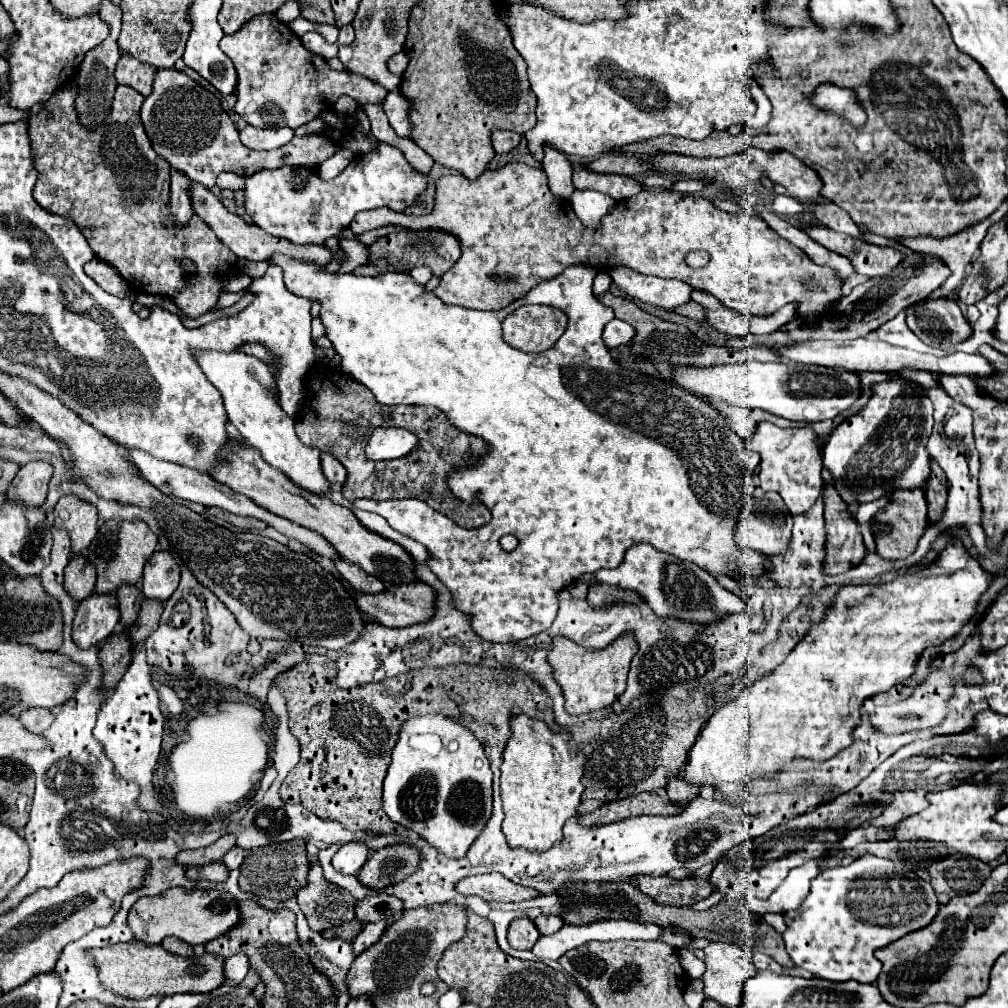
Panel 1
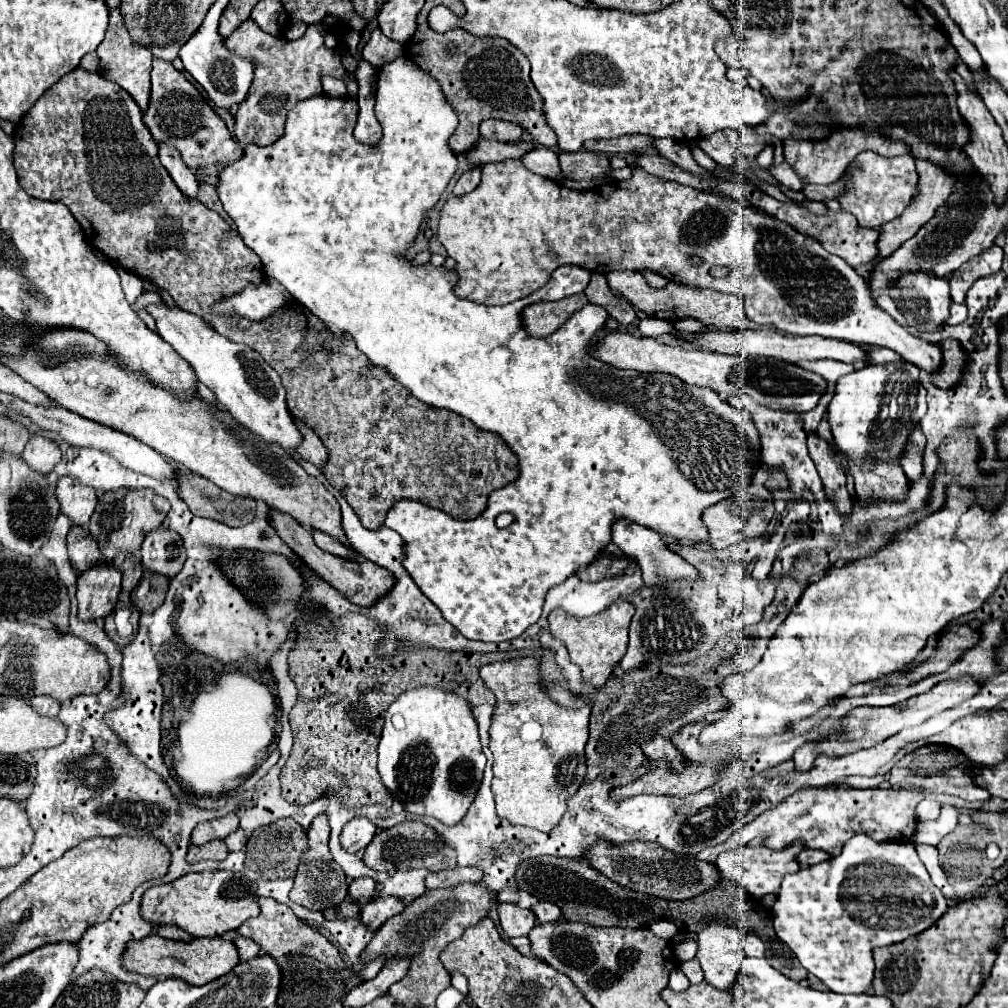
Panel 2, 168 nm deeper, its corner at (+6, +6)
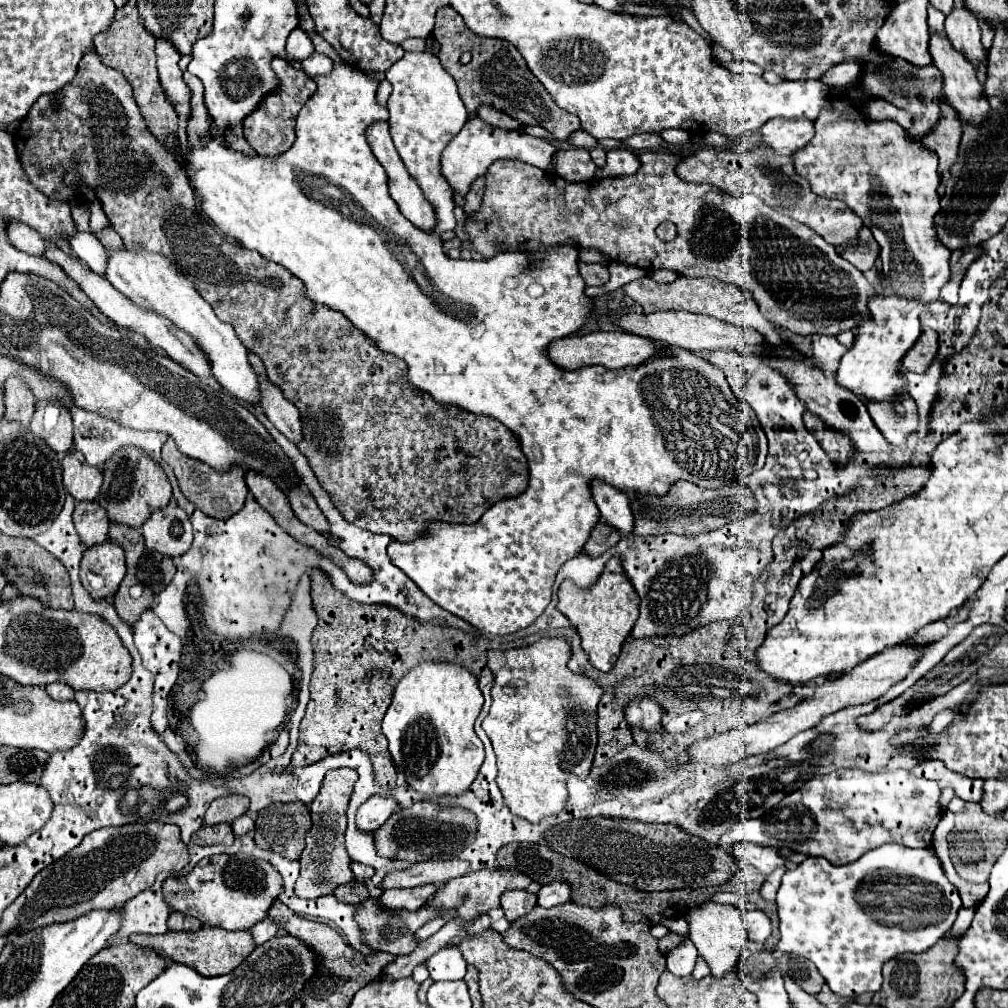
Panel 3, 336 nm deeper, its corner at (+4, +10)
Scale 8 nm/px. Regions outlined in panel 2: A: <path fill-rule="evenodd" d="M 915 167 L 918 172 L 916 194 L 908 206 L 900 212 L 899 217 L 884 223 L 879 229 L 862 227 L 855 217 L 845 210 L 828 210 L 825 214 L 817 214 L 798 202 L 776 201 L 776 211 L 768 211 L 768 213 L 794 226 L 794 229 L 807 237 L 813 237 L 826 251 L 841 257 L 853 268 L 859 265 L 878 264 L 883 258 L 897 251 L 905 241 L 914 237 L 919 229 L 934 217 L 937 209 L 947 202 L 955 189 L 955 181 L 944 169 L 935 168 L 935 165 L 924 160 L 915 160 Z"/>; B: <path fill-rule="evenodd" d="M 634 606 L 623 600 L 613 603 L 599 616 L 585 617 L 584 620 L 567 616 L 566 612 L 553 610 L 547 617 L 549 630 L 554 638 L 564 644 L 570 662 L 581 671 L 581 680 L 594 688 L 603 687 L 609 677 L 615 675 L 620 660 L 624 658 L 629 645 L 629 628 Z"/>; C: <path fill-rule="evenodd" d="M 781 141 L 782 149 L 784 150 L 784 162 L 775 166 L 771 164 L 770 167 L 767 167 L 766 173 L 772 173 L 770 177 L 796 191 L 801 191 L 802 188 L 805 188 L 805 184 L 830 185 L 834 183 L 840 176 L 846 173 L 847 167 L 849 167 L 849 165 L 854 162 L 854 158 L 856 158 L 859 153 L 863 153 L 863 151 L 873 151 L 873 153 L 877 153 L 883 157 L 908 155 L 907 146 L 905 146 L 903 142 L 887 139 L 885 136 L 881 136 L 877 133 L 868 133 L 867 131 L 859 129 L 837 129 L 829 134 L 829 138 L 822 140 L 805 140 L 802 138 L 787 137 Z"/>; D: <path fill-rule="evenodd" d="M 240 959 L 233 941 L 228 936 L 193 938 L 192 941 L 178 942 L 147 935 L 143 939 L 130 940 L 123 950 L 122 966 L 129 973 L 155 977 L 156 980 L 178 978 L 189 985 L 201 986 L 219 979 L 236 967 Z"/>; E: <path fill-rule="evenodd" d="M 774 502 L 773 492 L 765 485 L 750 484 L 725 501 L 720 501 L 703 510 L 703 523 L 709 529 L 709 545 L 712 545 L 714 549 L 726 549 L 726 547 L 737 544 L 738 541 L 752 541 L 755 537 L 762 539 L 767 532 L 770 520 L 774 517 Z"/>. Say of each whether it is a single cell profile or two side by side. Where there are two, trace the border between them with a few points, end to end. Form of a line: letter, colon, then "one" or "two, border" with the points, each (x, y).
A: two, border (879, 229), (878, 248), (880, 253), (874, 263)
B: one
C: two, border (784, 162), (794, 172), (805, 183)
D: one
E: one

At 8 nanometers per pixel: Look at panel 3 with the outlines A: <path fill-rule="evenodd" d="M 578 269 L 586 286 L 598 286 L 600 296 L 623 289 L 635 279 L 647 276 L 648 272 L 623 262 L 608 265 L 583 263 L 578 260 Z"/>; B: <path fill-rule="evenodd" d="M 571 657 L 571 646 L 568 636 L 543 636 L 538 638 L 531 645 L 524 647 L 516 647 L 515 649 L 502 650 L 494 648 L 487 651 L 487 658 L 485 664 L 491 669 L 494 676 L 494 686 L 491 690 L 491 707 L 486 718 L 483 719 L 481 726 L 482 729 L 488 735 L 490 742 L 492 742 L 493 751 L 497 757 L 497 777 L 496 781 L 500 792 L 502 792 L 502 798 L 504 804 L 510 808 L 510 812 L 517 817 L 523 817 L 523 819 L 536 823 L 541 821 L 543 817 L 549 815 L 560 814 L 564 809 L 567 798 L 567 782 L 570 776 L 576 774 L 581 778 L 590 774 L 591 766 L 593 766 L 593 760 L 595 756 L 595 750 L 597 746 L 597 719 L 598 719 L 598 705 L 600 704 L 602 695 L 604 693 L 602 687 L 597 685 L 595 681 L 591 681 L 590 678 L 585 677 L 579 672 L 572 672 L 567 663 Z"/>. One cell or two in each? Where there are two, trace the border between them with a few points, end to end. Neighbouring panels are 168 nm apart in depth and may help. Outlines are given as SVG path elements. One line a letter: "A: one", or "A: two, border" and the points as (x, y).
A: two, border (607, 265), (608, 279), (604, 284), (598, 286)
B: one

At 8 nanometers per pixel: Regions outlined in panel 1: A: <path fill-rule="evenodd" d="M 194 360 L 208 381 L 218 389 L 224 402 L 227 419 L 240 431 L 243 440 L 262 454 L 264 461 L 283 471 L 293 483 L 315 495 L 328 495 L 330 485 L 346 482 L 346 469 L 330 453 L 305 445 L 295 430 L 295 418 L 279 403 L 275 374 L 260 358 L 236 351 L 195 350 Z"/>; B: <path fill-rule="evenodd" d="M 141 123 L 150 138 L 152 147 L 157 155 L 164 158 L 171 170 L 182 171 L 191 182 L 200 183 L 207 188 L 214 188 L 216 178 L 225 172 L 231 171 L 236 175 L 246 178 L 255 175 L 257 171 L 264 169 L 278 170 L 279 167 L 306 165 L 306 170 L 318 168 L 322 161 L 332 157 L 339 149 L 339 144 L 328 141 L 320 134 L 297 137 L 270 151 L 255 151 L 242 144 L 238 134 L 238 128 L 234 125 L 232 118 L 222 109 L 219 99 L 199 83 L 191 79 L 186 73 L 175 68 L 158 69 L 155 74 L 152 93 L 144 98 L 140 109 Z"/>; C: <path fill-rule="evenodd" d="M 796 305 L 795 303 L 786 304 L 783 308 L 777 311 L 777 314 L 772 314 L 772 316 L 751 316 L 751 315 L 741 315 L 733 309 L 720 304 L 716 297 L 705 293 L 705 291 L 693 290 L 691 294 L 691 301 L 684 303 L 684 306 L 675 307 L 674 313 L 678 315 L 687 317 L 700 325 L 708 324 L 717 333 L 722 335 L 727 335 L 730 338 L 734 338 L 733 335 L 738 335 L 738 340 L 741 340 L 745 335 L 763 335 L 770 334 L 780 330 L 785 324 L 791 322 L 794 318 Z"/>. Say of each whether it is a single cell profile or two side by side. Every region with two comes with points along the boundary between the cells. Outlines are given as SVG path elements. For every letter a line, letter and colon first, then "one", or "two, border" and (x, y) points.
A: two, border (321, 452), (319, 455), (320, 468), (323, 476), (330, 484)
B: one
C: two, border (691, 300), (695, 300), (703, 307), (707, 322)

